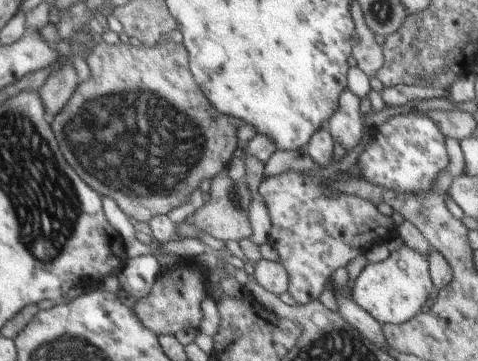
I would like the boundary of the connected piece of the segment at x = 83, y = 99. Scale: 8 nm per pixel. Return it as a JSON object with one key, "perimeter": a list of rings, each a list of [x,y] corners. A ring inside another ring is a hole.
{"perimeter":[[[170,38],[161,39],[150,47],[143,45],[135,47],[129,42],[122,43],[121,41],[108,44],[102,40],[95,44],[90,54],[85,58],[85,62],[89,67],[91,76],[86,82],[78,82],[65,106],[52,118],[51,130],[53,130],[53,136],[57,138],[57,144],[59,144],[63,158],[67,160],[67,164],[75,170],[75,174],[79,174],[79,178],[89,188],[97,190],[101,196],[105,194],[109,198],[113,198],[124,215],[147,223],[152,216],[165,215],[172,208],[187,203],[189,192],[198,188],[198,184],[202,180],[216,178],[225,171],[227,162],[231,159],[231,153],[237,148],[238,140],[235,137],[235,129],[242,124],[241,120],[221,114],[210,105],[197,82],[191,78],[191,71],[187,68],[187,52],[182,44],[175,43]]]}

